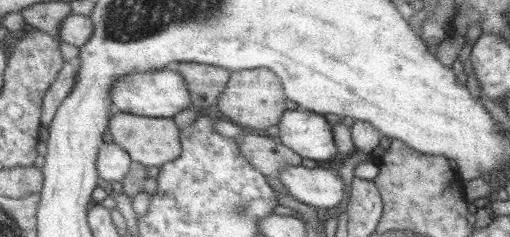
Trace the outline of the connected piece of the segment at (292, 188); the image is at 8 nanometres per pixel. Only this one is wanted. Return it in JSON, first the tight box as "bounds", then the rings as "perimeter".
{"bounds":[279,165,343,208],"perimeter":[[[284,165],[279,168],[279,181],[294,200],[317,208],[337,206],[342,198],[343,183],[333,170]]]}

